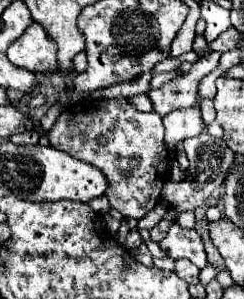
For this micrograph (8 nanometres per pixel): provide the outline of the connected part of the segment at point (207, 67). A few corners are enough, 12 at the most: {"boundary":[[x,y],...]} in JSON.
{"boundary":[[221,53],[199,59],[187,75],[149,91],[165,117],[199,103],[199,81],[217,67]]}

